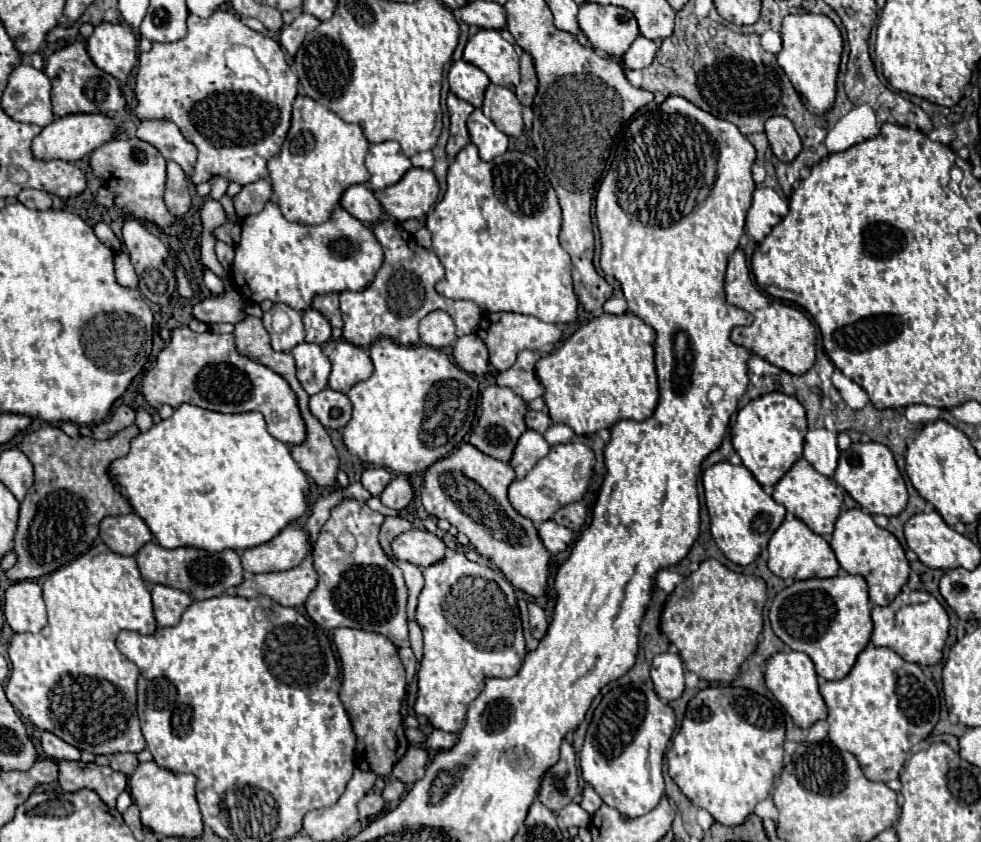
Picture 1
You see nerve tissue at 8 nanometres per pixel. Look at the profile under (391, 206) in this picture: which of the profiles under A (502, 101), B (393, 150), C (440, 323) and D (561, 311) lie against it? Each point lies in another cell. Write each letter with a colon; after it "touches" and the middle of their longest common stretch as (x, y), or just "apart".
A: apart
B: touches (395, 182)
C: apart
D: touches (429, 210)

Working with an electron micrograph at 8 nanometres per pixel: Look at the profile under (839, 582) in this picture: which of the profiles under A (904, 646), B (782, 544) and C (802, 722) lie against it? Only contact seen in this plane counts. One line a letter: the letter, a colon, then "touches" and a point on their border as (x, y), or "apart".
A: touches (872, 623)
B: touches (815, 577)
C: touches (810, 660)

